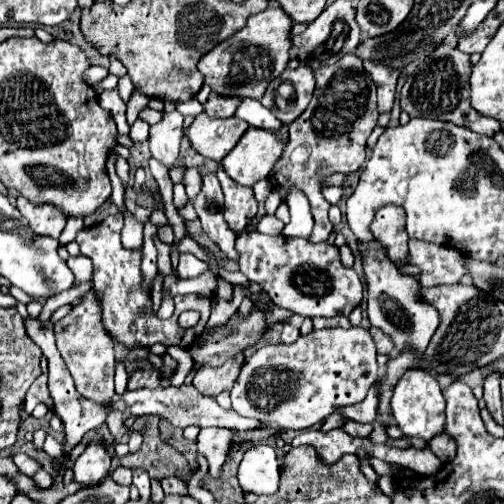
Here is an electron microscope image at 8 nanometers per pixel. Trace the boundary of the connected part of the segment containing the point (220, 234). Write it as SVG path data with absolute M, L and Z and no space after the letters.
M208 173L202 177L202 189L192 199L192 205L198 213L198 219L202 221L204 233L220 247L220 251L226 257L236 261L236 249L234 249L236 233L232 233L228 225L224 225L224 217L222 217L224 195L216 173Z

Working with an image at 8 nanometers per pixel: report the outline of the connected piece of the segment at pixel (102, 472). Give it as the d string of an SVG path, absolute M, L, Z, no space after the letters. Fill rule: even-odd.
M92 441L92 443L88 443L86 451L76 459L76 463L72 467L74 481L80 487L98 485L108 477L110 463L112 463L112 457L106 451L106 447L100 441Z

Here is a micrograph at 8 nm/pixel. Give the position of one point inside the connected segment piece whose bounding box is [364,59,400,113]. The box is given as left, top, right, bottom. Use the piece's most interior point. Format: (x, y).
(385, 77)

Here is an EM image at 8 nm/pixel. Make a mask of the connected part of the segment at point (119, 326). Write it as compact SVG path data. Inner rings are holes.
M116 213L106 217L100 225L92 229L82 229L76 237L76 243L80 245L82 255L92 259L94 265L94 289L100 293L102 299L102 321L108 333L114 337L114 341L122 343L126 349L136 349L144 347L150 349L154 343L162 343L166 347L178 345L182 349L188 349L194 345L196 337L206 327L206 321L210 317L210 299L198 297L198 295L176 295L174 297L174 312L170 319L158 319L154 309L152 309L152 297L150 289L142 287L142 251L130 251L122 247L120 241L120 231L124 227L124 215ZM182 311L198 311L202 319L198 321L196 327L192 329L182 329L178 325L178 315Z

